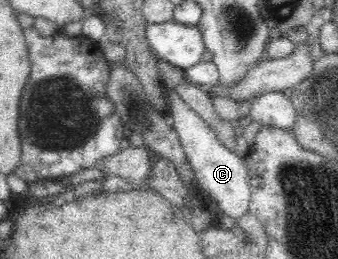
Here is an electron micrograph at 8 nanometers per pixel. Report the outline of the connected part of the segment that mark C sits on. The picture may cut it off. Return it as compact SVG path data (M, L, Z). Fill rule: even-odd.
M166 86L165 89L167 89L167 97L169 97L169 107L171 107L170 121L179 135L189 165L195 171L198 186L207 191L217 201L217 205L224 210L224 214L233 218L237 225L240 218L250 213L249 202L251 202L251 185L243 158L227 150L217 140L215 133L207 128L204 120L201 120L197 113L185 104L177 92Z

